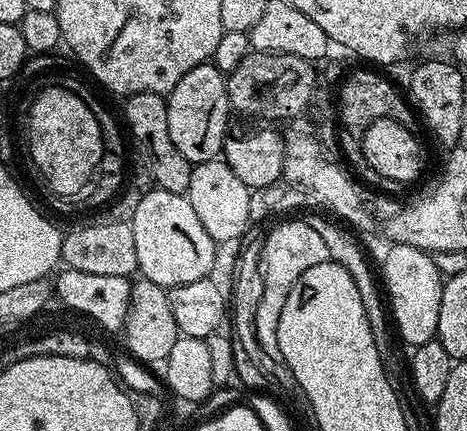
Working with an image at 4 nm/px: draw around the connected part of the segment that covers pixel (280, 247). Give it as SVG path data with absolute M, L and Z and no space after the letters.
M288 217L267 228L267 235L260 251L260 271L262 277L262 297L259 298L257 312L254 316L254 333L258 345L261 346L263 358L270 364L283 364L282 349L278 349L278 320L282 317L282 308L290 298L290 289L310 269L310 265L329 262L326 241L322 241L318 229L311 222L300 219L304 217Z

